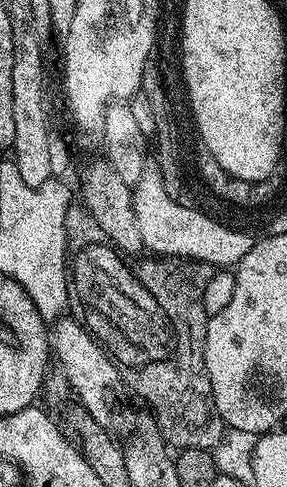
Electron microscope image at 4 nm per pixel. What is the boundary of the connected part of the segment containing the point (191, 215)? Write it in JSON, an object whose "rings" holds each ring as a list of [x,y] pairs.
{"rings":[[[148,167],[133,186],[133,211],[137,211],[137,227],[141,231],[144,250],[165,257],[188,257],[194,261],[204,261],[212,267],[235,267],[249,252],[247,237],[239,237],[239,233],[231,233],[231,229],[219,229],[219,225],[211,225],[207,214],[199,217],[201,211],[169,197],[162,183],[158,168]]]}

